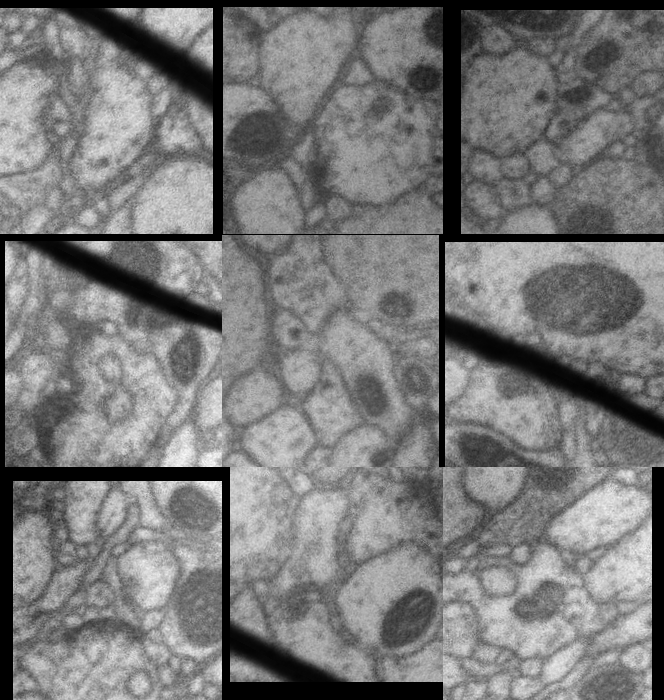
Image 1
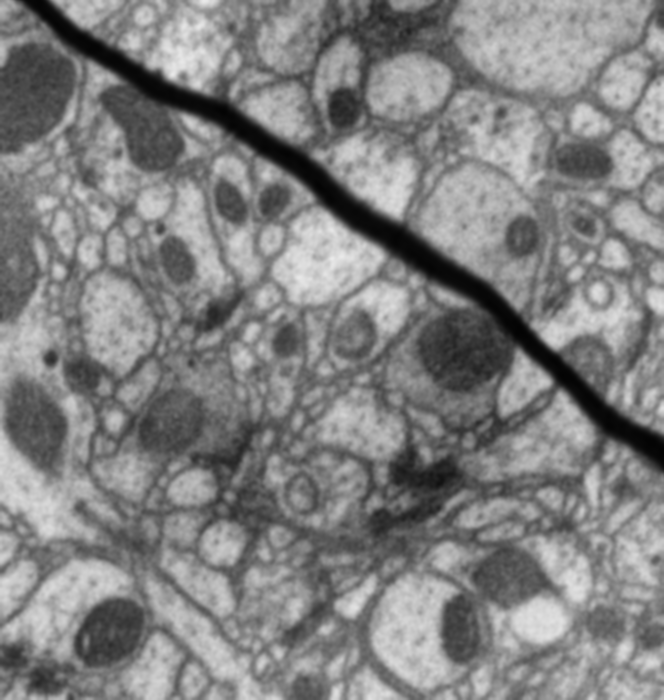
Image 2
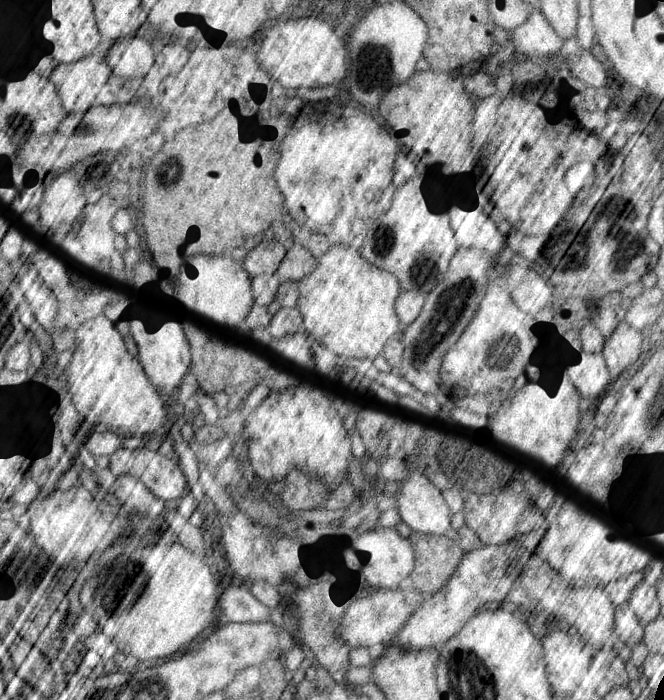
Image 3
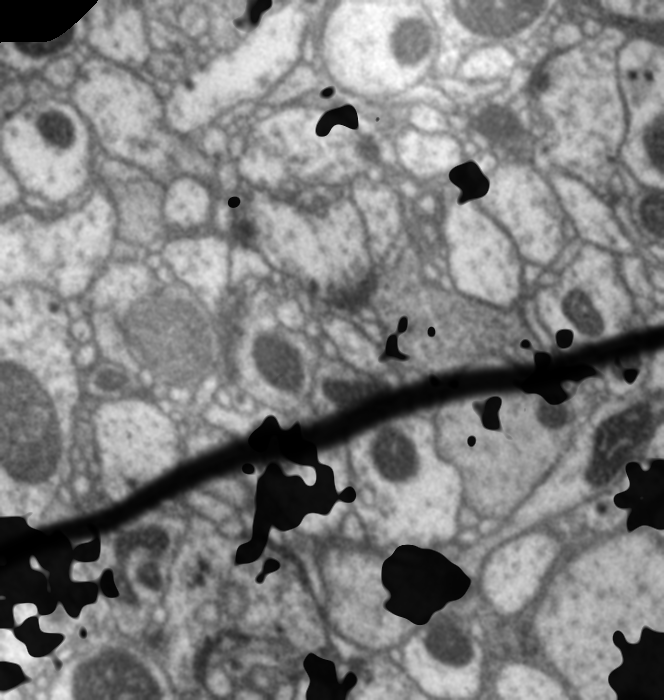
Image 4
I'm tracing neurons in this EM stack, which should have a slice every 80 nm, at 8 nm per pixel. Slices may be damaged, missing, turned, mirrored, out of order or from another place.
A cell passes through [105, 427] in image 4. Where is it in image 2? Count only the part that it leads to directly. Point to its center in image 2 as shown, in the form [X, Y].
[118, 324]

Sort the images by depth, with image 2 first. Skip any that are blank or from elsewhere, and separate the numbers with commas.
2, 3, 1, 4

